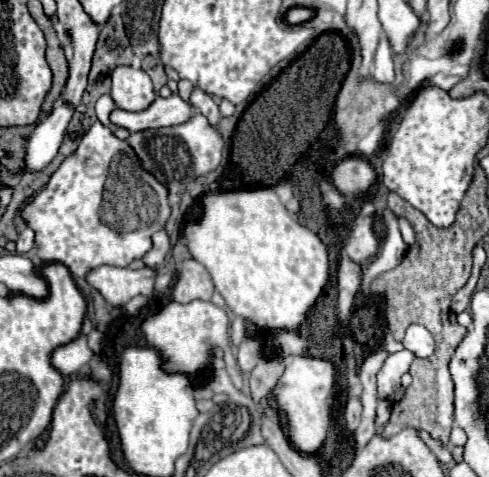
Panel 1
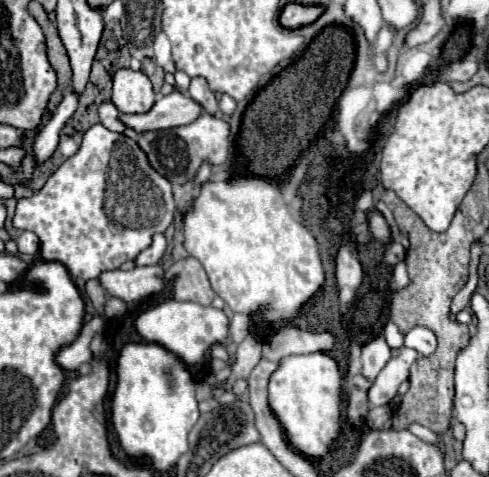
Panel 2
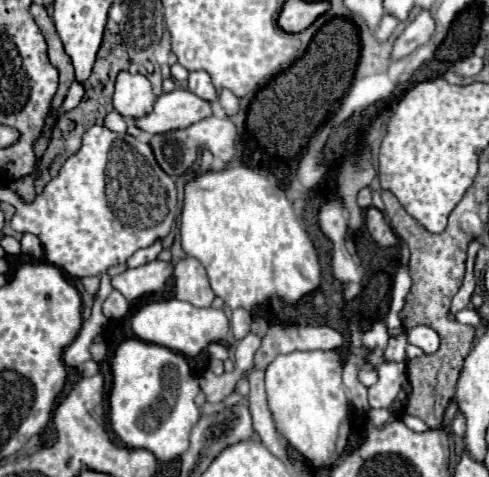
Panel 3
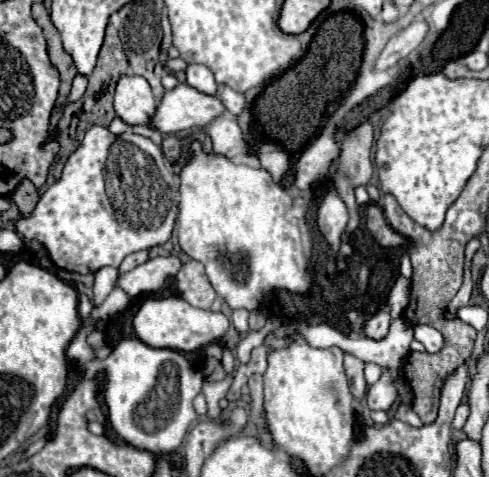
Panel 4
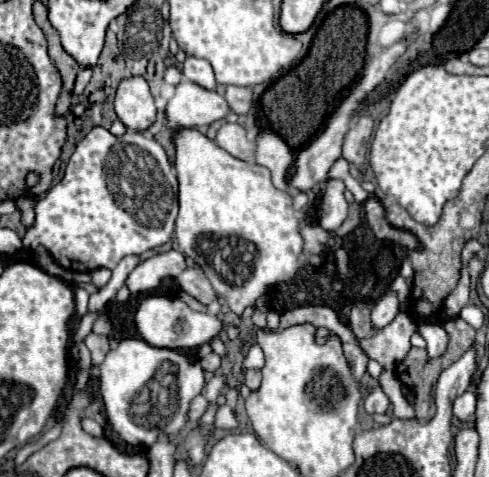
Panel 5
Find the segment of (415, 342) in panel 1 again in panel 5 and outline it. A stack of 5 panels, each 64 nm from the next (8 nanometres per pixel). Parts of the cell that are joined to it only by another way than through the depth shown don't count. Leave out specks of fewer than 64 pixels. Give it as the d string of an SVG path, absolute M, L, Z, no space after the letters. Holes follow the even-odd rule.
M422 322L420 334L426 340L426 352L430 360L440 358L448 348L448 332L438 322Z

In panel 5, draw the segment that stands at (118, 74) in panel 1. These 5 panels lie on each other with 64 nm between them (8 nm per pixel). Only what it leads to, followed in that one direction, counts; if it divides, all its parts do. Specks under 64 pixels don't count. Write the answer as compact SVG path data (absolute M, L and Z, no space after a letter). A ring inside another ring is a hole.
M140 76L120 82L114 106L120 122L130 130L146 132L156 122L154 98L148 90L148 82Z

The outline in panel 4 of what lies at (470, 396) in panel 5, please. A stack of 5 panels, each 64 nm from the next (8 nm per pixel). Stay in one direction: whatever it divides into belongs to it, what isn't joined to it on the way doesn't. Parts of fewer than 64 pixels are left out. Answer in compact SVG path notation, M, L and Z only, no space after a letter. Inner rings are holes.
M464 400L464 402L460 402L460 406L456 408L456 416L454 416L454 422L452 422L452 426L454 426L454 428L458 428L458 430L462 430L462 426L466 424L468 412L470 412L470 408L468 408L468 402L466 402L466 400Z

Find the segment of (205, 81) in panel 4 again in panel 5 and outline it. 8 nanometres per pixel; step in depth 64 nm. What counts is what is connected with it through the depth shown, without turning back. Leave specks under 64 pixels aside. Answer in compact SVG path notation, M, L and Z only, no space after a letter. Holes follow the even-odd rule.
M186 56L182 64L182 72L190 82L200 84L202 88L208 88L208 90L216 88L216 78L208 60L200 60L198 56Z

